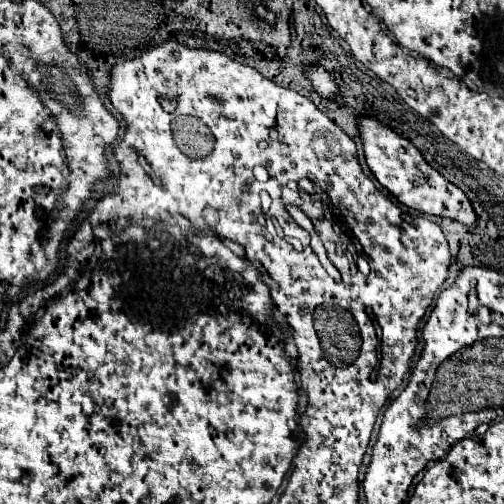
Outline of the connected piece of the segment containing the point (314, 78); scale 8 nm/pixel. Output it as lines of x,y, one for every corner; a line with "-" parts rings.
314,65
310,71
308,71
308,79
312,83
312,87
318,91
320,97
334,97
336,95
336,85
332,81
332,77
320,67
320,65

